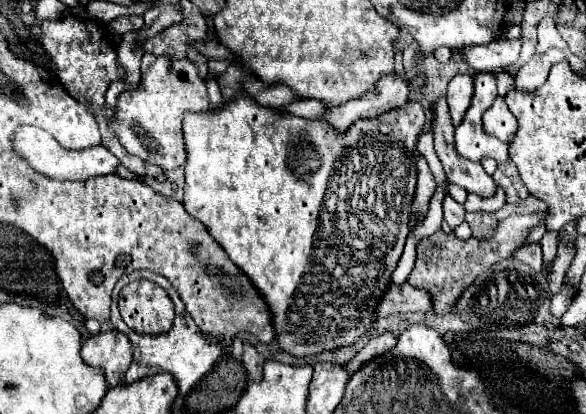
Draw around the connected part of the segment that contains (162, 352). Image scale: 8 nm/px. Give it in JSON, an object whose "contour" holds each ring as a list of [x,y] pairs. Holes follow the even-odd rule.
{"contour":[[[140,270],[140,272],[134,272],[134,274],[126,274],[118,280],[118,284],[114,286],[114,292],[112,292],[112,316],[110,316],[110,322],[114,324],[114,328],[122,334],[126,334],[134,346],[134,360],[130,364],[130,368],[126,370],[126,374],[122,376],[122,382],[124,384],[130,384],[134,380],[140,380],[140,378],[146,378],[146,376],[154,376],[154,374],[160,374],[160,372],[166,372],[174,378],[176,386],[178,386],[178,398],[186,396],[186,392],[214,366],[214,362],[224,354],[222,352],[222,346],[208,334],[202,334],[198,330],[198,326],[192,322],[190,314],[184,310],[184,304],[178,296],[178,292],[172,288],[172,284],[160,276],[160,274],[154,274],[154,272],[148,272],[148,270]],[[140,278],[148,278],[152,282],[158,282],[166,292],[168,296],[172,298],[174,306],[176,306],[176,320],[174,320],[174,326],[170,332],[166,334],[160,334],[160,336],[144,336],[144,334],[136,334],[132,332],[122,320],[120,320],[120,312],[118,312],[118,294],[122,290],[122,286],[126,286],[130,280],[140,280]]]}

